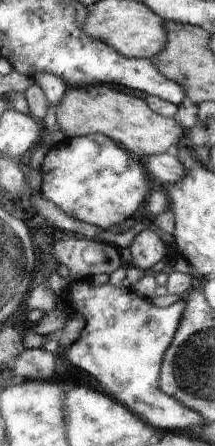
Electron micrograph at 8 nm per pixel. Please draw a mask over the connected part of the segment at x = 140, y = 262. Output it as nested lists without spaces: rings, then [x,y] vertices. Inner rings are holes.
[[[152,227],[139,232],[131,245],[130,265],[149,271],[164,256],[164,244]]]

